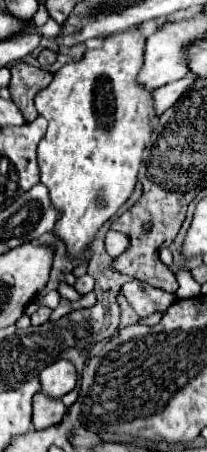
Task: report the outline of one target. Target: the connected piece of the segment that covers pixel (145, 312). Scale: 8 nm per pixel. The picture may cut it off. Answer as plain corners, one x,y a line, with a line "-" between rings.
138,280
126,282
120,292
122,292
122,296
126,296
128,304
134,308
134,312
140,318
148,318
156,312
164,314
170,308
170,304
176,300
176,294
168,294
164,290
152,288

